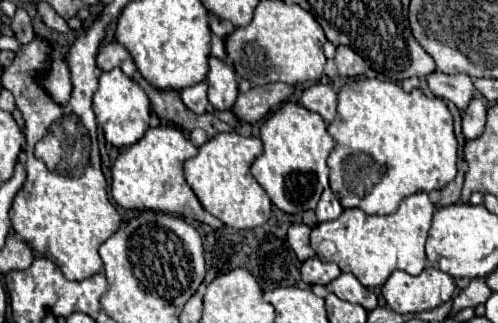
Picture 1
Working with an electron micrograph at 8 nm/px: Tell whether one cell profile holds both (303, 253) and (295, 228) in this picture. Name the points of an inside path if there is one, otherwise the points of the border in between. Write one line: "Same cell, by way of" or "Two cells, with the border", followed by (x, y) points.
Same cell, by way of (293, 241)

